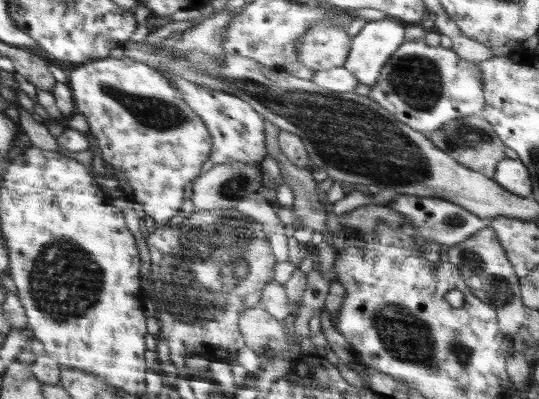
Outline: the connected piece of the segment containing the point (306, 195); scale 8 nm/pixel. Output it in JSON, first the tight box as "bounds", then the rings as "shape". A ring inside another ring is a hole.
{"bounds":[264,119,327,236],"shape":[[[264,119],[264,124],[266,155],[277,161],[284,183],[291,187],[294,193],[293,211],[301,219],[303,225],[327,236],[326,211],[315,192],[317,183],[313,179],[312,168],[294,166],[278,147],[278,135],[281,130],[266,119]]]}

